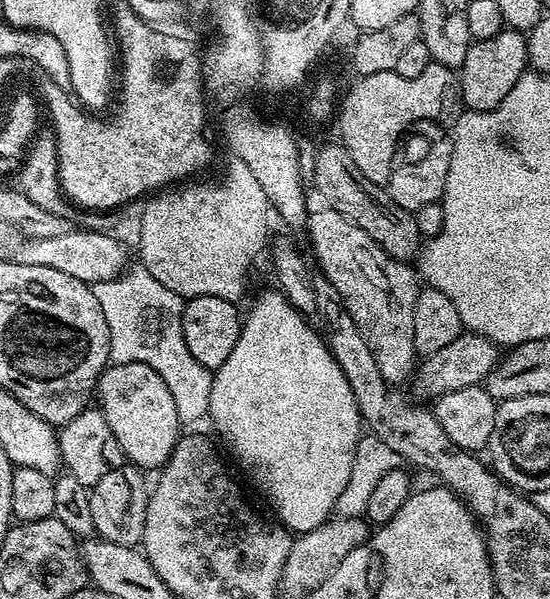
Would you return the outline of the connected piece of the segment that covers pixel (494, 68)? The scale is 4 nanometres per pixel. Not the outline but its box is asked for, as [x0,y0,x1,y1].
[459,29,529,111]

